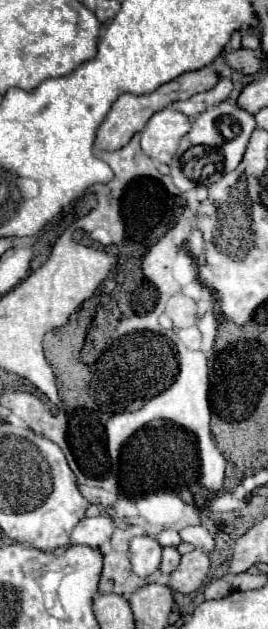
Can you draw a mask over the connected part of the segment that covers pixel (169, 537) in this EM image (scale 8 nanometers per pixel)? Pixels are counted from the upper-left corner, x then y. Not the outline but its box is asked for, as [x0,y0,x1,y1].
[156,529,180,547]

